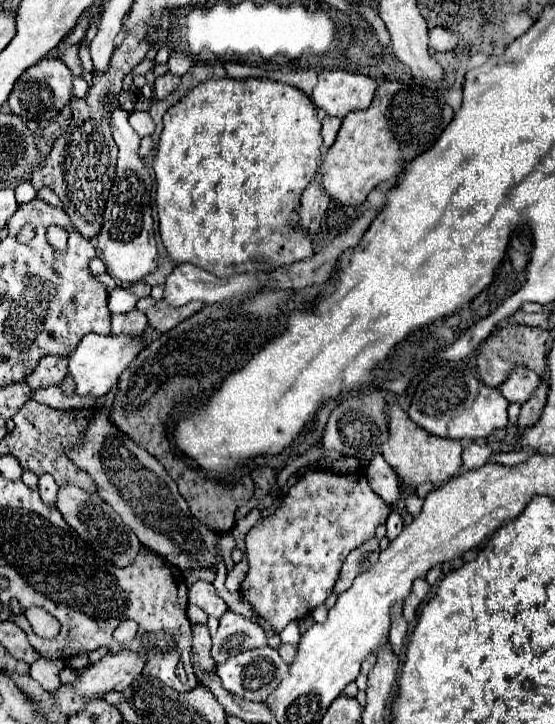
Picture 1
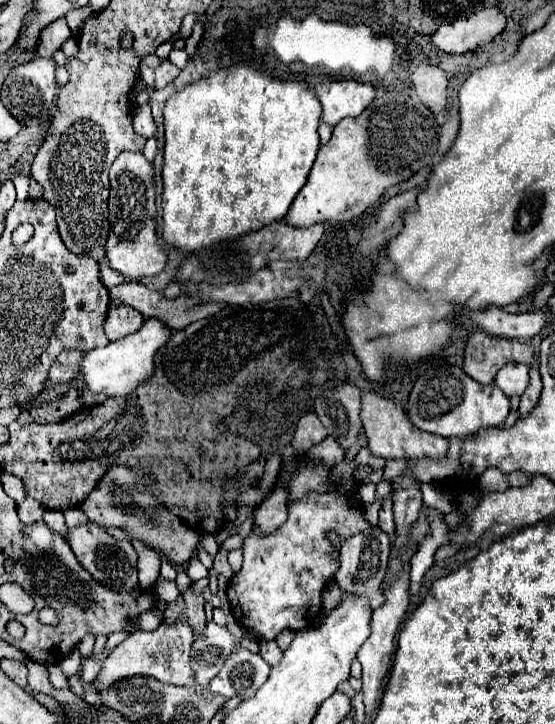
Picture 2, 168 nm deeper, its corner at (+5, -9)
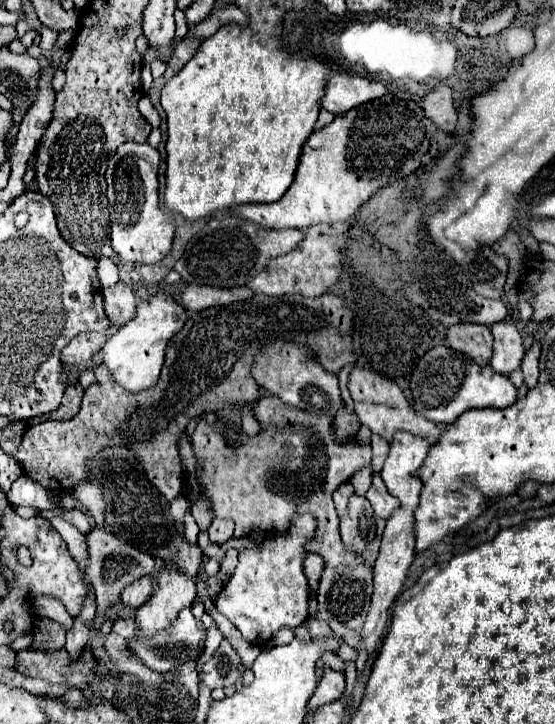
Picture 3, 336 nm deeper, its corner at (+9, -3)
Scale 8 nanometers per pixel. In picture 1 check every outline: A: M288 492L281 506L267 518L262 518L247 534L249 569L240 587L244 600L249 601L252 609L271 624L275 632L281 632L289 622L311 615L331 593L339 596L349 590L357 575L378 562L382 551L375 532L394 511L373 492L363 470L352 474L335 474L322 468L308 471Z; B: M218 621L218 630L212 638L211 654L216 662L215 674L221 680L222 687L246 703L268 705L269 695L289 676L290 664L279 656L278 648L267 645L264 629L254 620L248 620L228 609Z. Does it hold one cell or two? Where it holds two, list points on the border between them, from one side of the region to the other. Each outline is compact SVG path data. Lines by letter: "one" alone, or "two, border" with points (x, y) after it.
A: two, border (374, 537), (359, 544), (343, 560), (332, 588), (333, 592)
B: two, border (267, 645), (246, 649), (216, 665)

